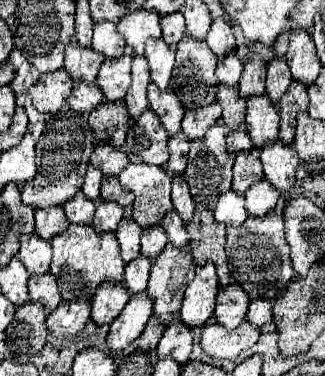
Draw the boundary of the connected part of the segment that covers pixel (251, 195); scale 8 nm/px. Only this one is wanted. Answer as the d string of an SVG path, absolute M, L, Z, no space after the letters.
M260 180L260 184L252 184L252 188L248 188L246 192L246 212L252 218L262 218L266 214L270 214L278 202L280 194L274 192L274 188L266 182Z

